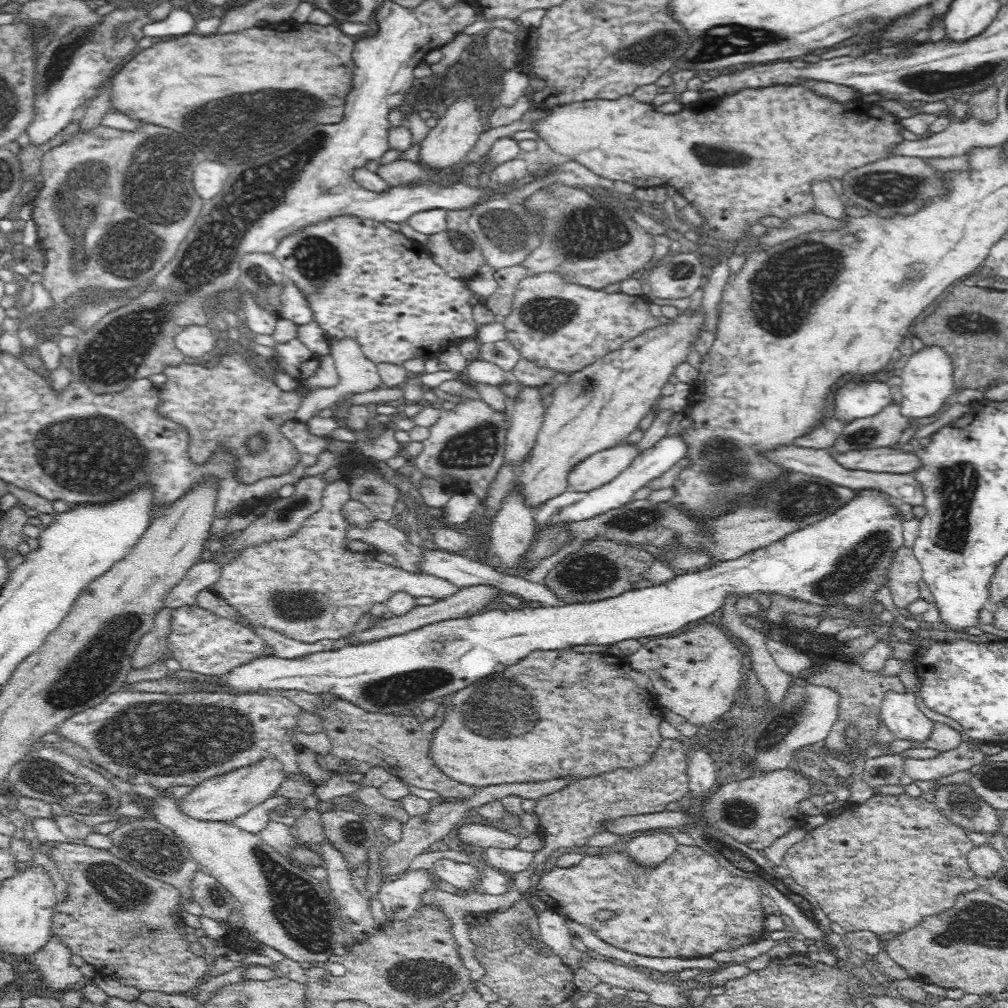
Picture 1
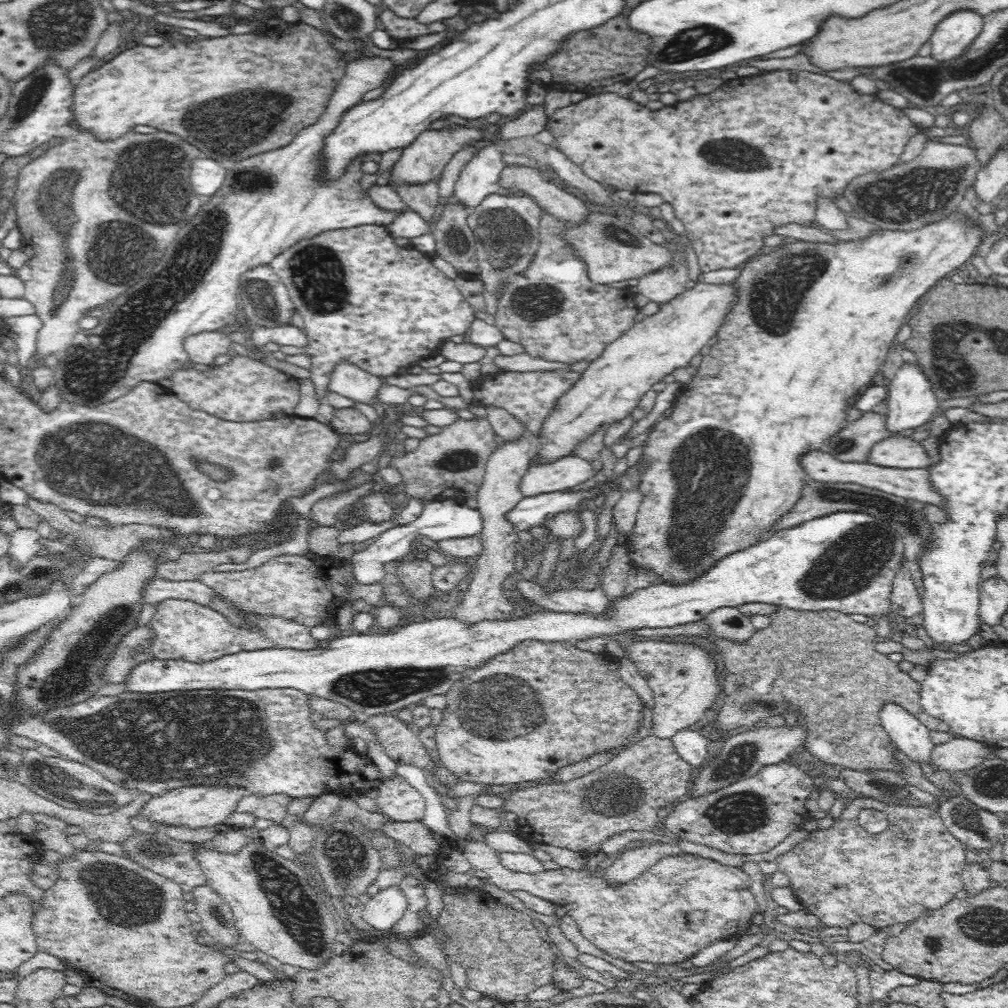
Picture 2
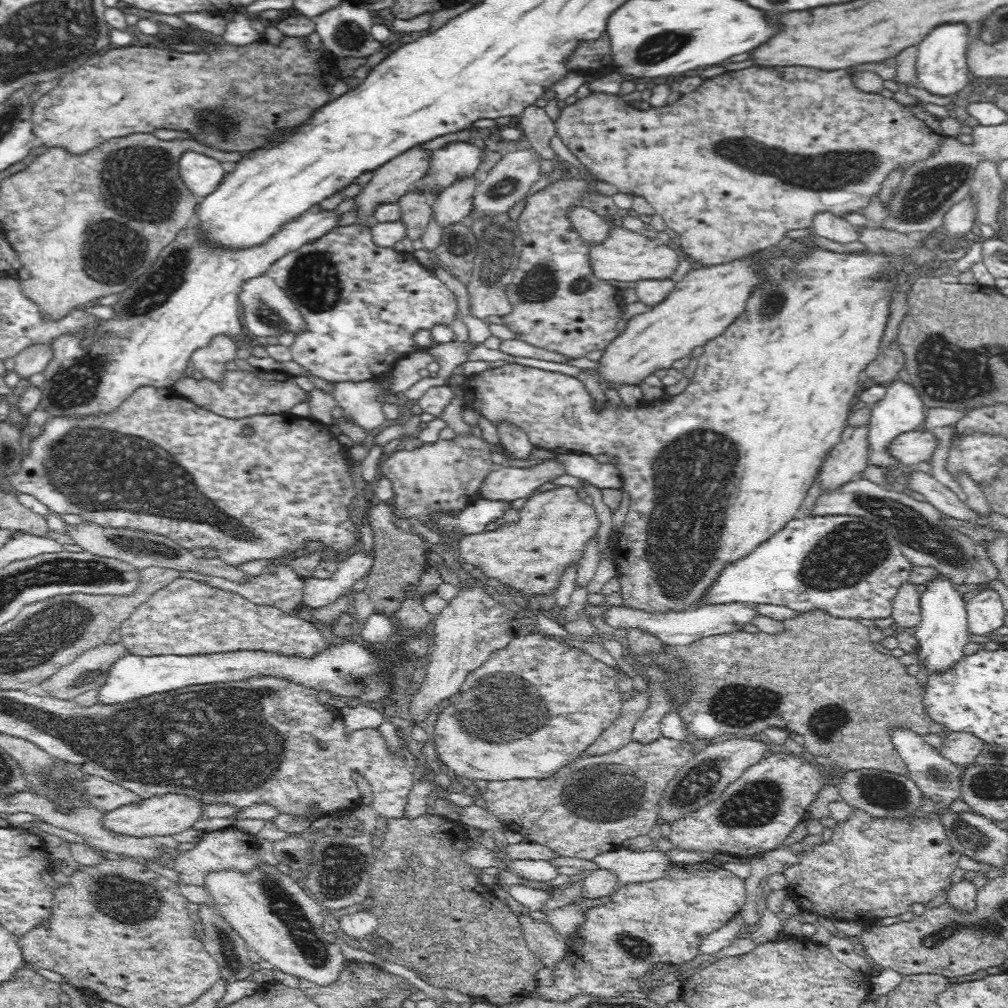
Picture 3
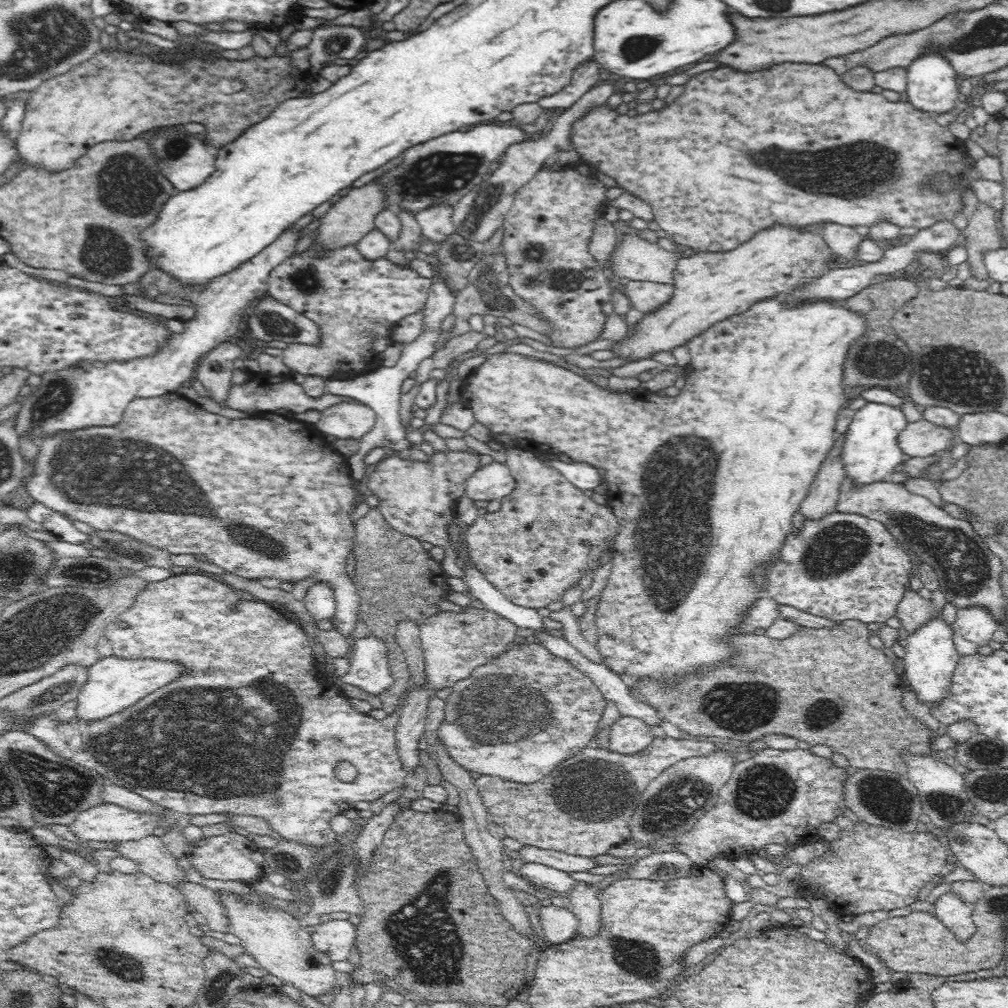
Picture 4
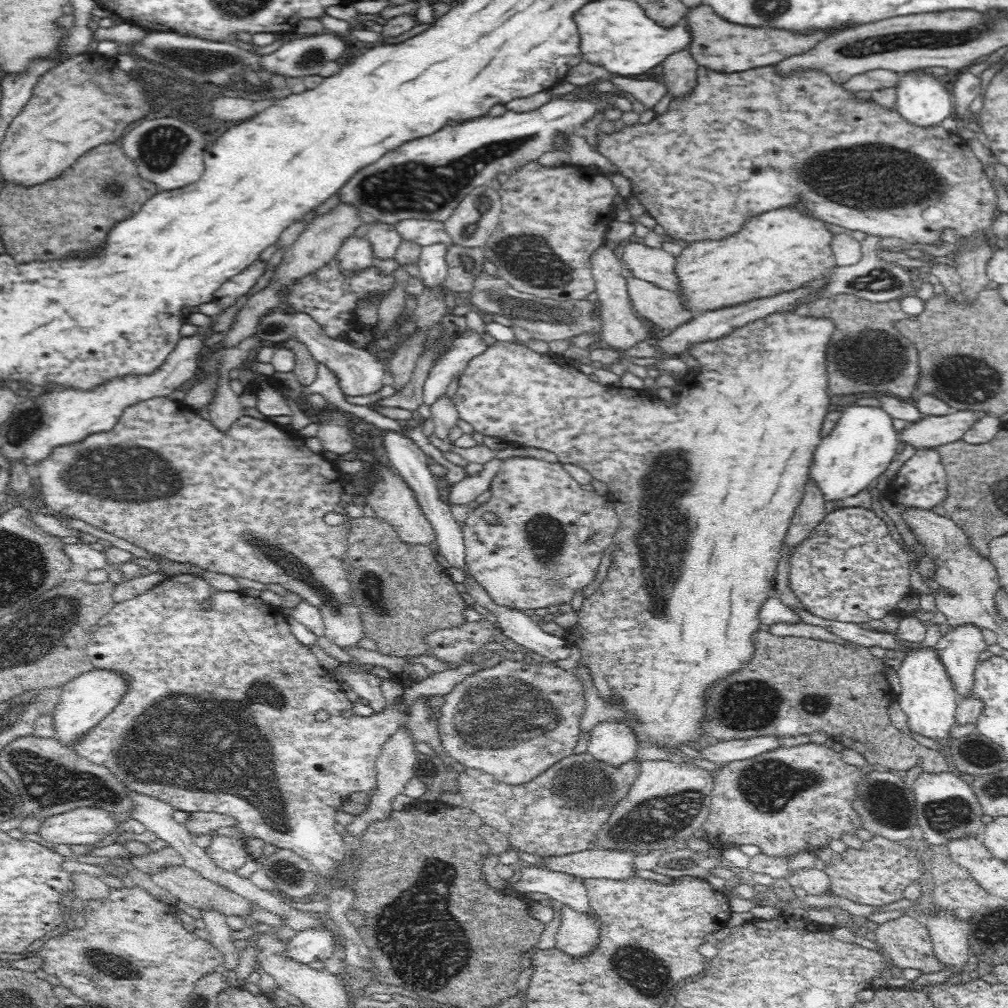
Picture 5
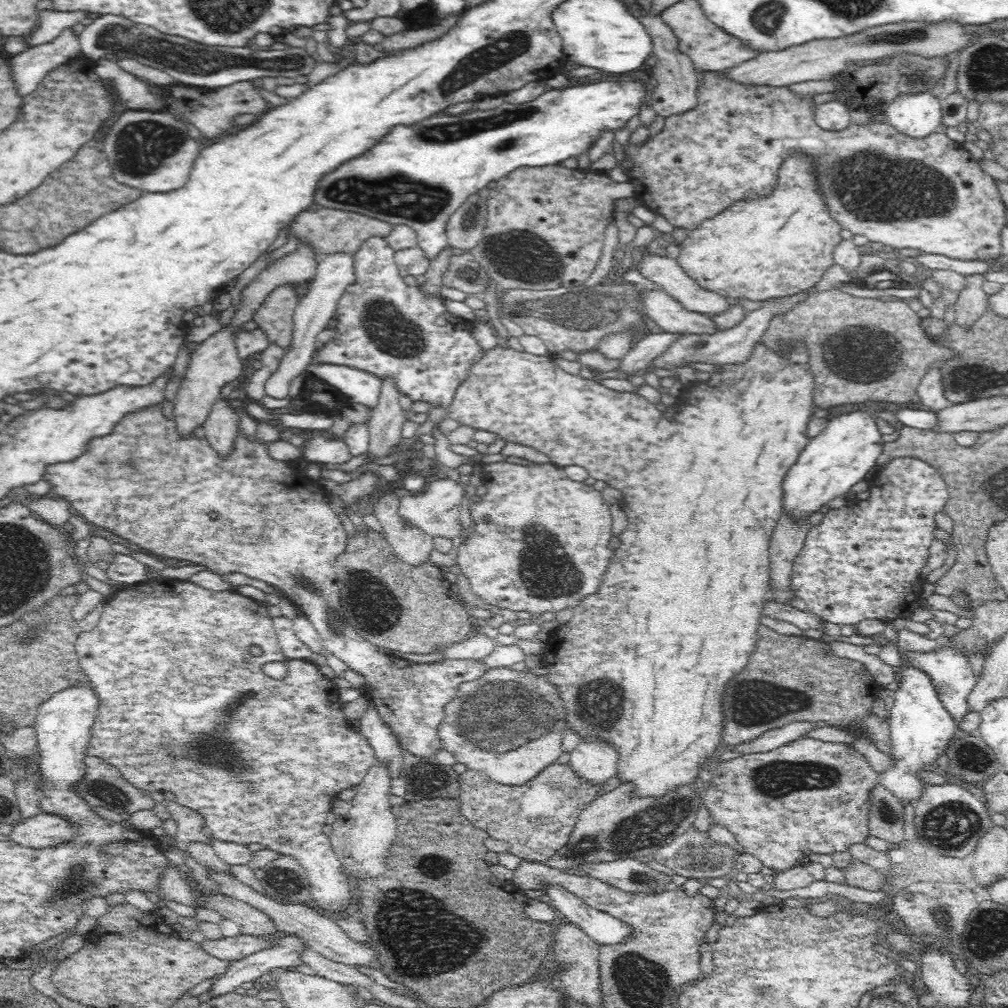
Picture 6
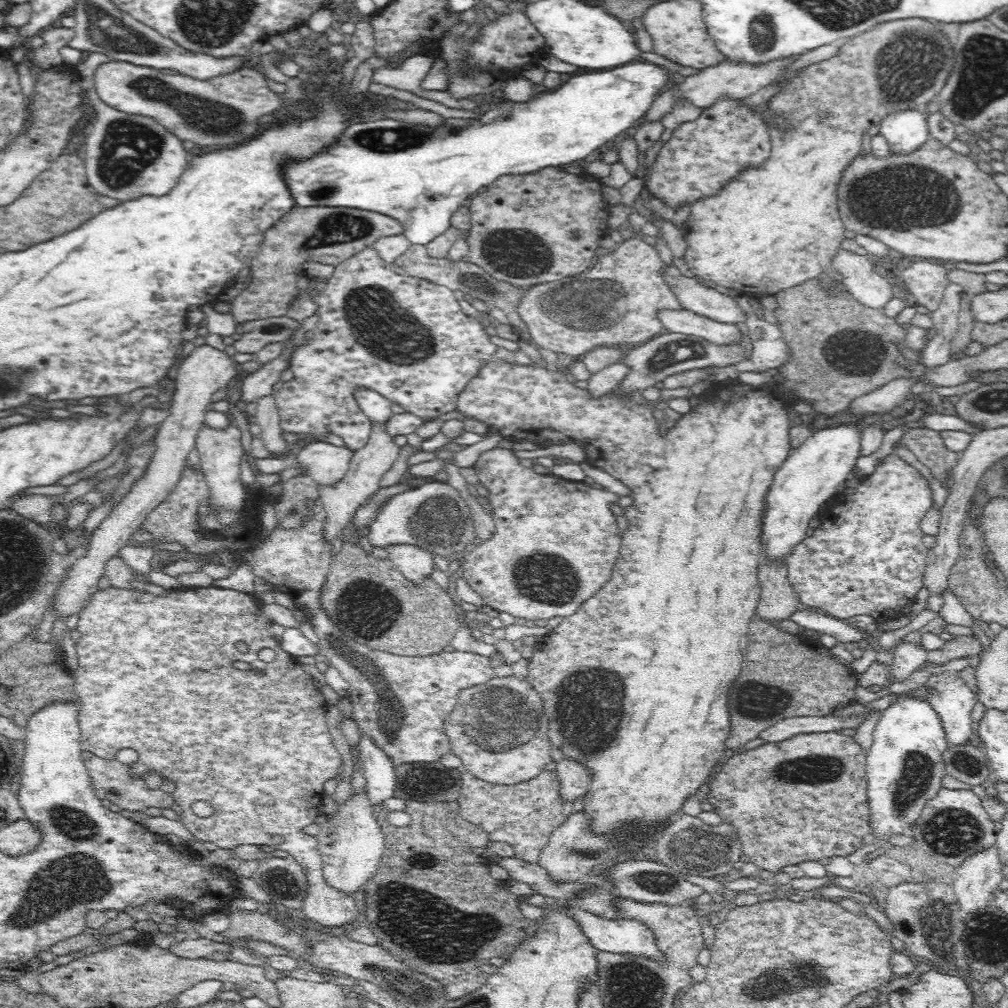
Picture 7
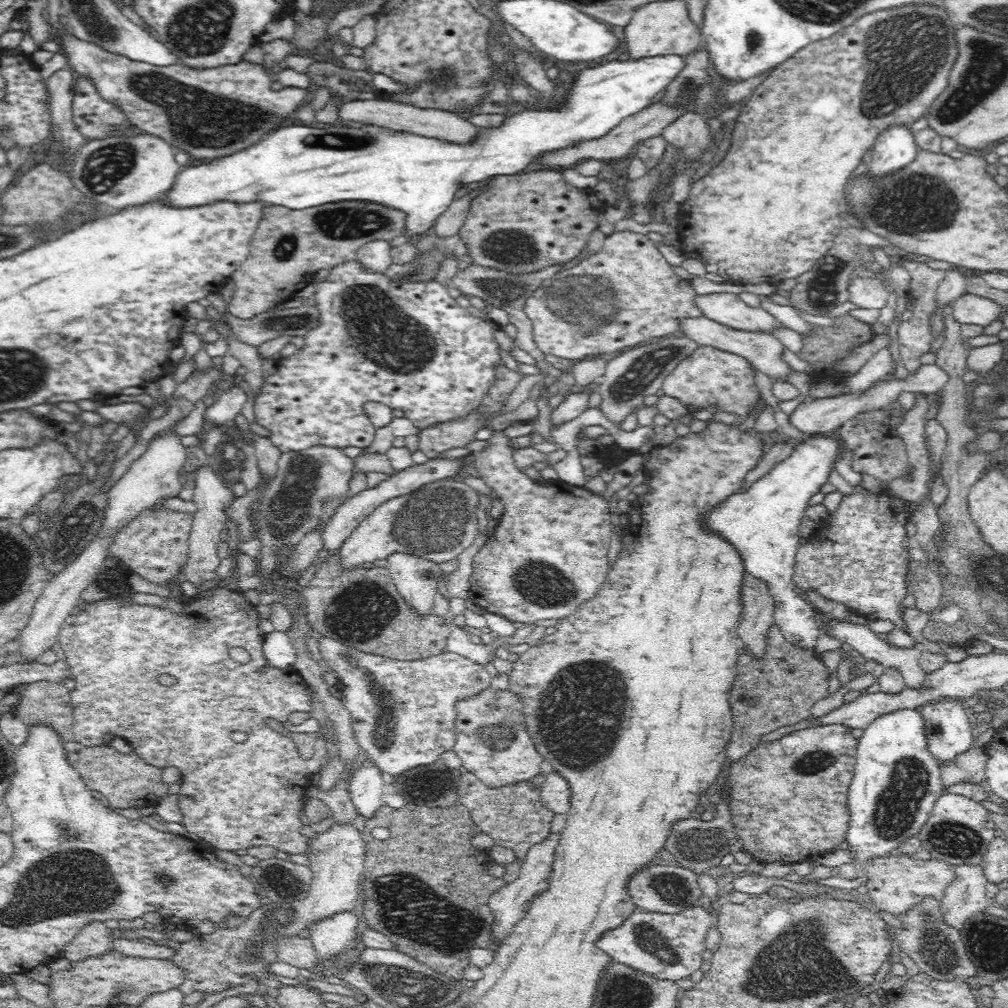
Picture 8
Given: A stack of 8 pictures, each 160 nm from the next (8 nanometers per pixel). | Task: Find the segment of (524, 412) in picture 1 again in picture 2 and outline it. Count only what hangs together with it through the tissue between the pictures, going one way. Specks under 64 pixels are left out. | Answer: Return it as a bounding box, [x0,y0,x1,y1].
[452,429,532,628]

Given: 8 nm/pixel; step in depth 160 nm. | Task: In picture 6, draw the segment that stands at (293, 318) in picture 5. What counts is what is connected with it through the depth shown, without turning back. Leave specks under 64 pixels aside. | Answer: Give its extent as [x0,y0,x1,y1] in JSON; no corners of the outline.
[304,364,382,408]

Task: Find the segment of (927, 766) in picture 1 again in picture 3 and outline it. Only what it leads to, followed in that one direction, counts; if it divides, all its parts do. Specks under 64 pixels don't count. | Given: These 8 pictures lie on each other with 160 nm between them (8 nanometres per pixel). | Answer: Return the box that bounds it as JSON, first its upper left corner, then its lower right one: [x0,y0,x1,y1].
[939,731,983,765]

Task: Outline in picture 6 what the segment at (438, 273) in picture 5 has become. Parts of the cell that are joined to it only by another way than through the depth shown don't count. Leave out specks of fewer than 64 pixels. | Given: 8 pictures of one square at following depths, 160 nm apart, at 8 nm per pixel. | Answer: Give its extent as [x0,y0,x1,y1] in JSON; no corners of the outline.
[312,76,650,260]

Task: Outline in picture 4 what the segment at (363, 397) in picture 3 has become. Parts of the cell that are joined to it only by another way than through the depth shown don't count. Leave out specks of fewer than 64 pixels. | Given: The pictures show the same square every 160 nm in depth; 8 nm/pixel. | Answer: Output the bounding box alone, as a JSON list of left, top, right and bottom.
[315,402,375,440]

